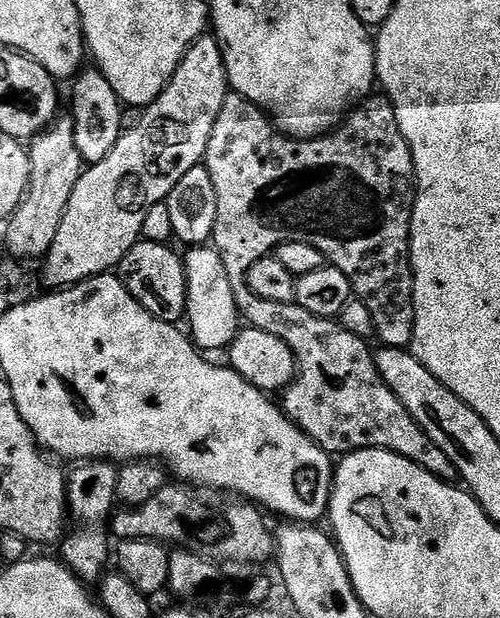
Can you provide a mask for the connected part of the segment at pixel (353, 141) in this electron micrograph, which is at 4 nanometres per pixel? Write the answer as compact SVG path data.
M232 92L227 96L223 109L217 115L217 123L213 123L213 135L207 144L205 158L207 170L213 175L213 185L217 187L217 227L215 228L213 247L222 255L223 262L227 264L227 274L231 284L236 287L244 284L247 273L261 258L272 256L273 251L286 241L304 241L317 247L317 251L321 251L324 258L334 268L339 269L348 277L354 296L363 301L365 307L369 307L369 311L373 315L375 337L378 340L383 340L380 342L388 349L407 349L413 339L413 327L415 326L415 272L411 270L411 216L417 192L415 160L413 151L397 123L395 106L386 99L371 100L364 100L342 124L332 129L330 133L321 137L300 139L288 137L268 114L249 99L242 97L240 93Z

